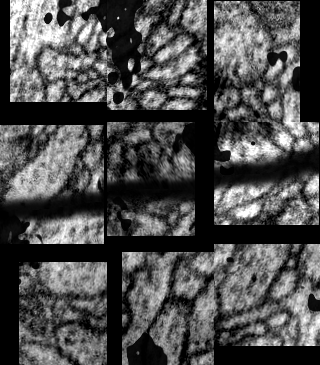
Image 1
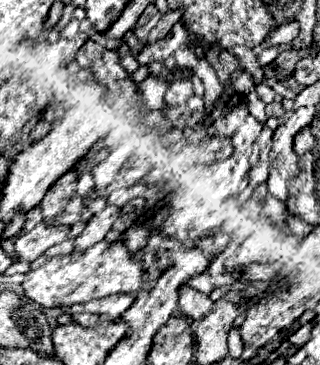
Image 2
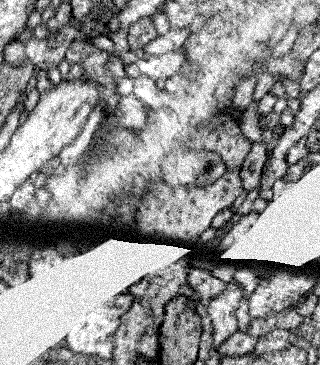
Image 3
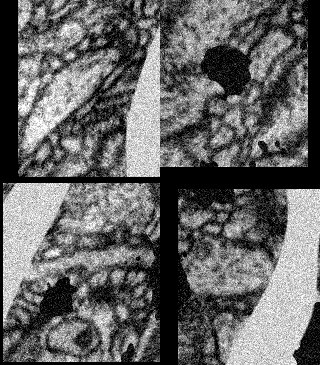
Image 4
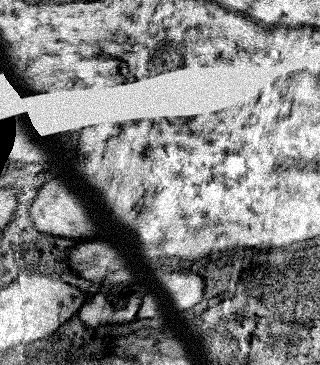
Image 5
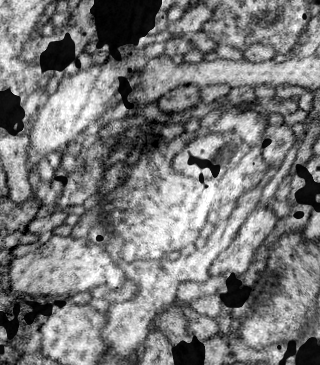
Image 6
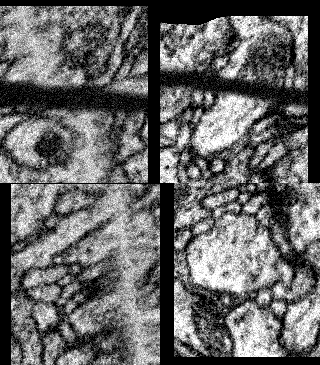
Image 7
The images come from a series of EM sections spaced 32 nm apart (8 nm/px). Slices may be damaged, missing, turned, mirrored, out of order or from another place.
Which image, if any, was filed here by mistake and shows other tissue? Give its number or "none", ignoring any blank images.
5

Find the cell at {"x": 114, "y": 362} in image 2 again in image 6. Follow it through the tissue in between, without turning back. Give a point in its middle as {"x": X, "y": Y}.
{"x": 157, "y": 281}

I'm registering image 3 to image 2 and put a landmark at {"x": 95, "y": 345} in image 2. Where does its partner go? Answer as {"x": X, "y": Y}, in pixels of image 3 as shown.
{"x": 106, "y": 315}

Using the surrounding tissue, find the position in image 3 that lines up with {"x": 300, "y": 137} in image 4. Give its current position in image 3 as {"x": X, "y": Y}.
{"x": 302, "y": 294}

